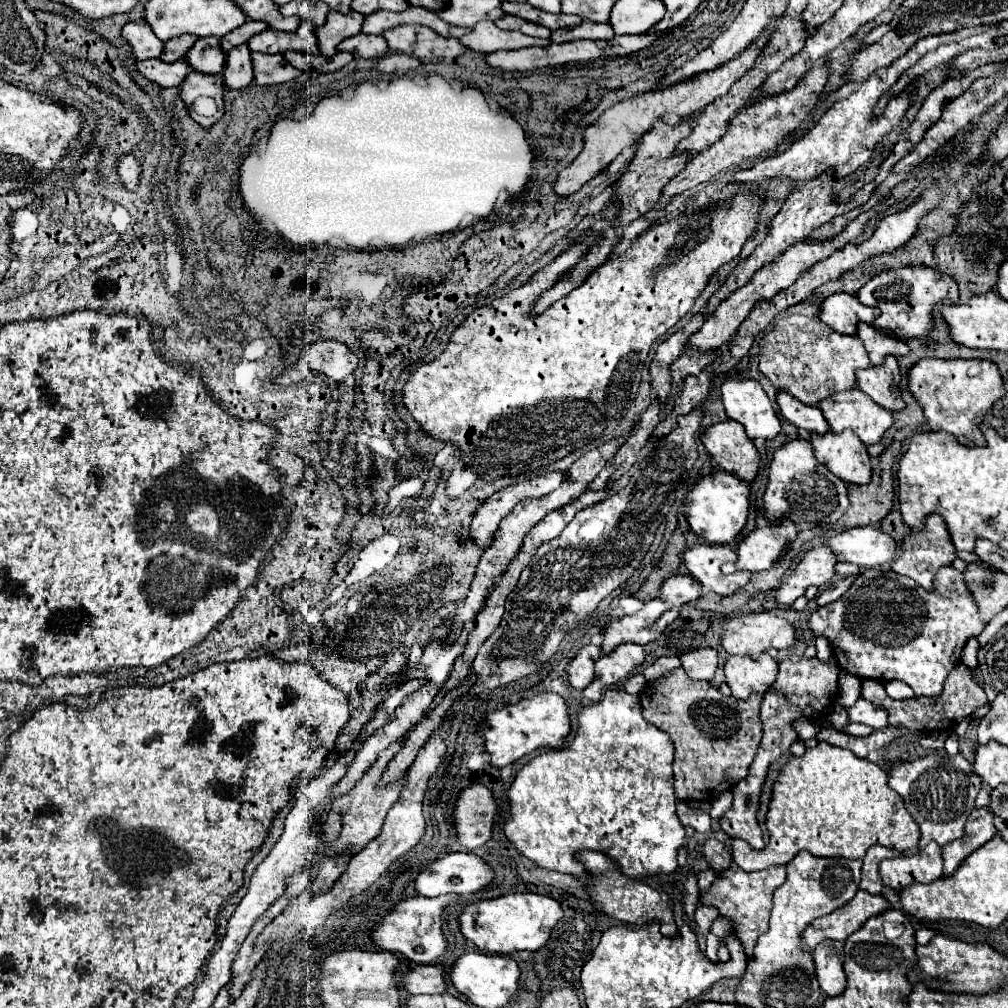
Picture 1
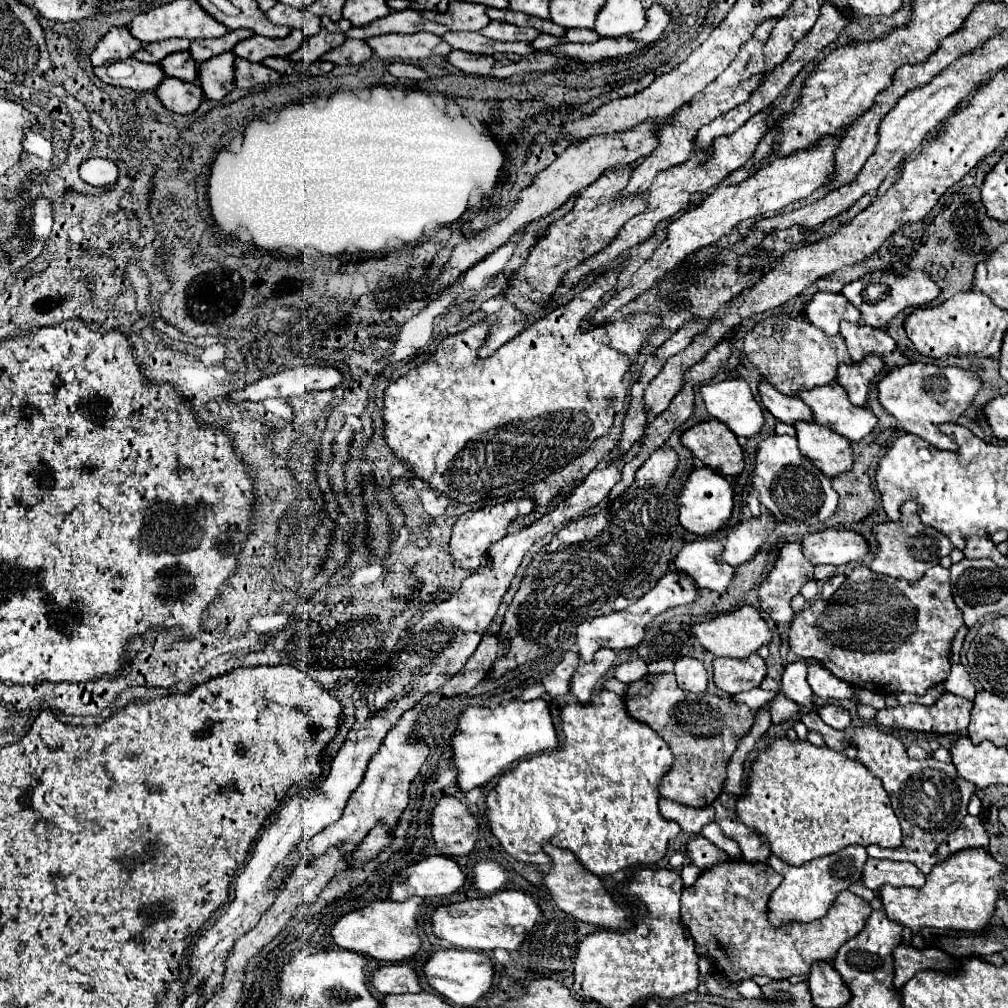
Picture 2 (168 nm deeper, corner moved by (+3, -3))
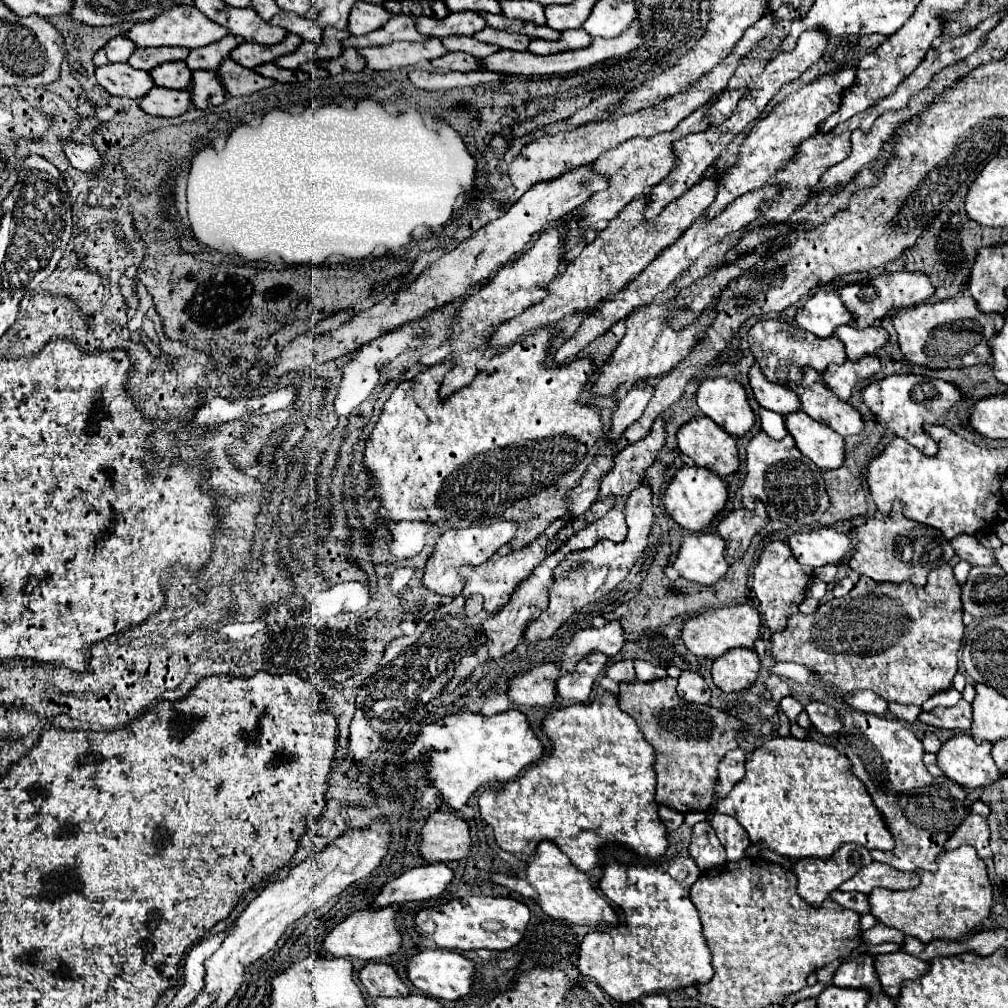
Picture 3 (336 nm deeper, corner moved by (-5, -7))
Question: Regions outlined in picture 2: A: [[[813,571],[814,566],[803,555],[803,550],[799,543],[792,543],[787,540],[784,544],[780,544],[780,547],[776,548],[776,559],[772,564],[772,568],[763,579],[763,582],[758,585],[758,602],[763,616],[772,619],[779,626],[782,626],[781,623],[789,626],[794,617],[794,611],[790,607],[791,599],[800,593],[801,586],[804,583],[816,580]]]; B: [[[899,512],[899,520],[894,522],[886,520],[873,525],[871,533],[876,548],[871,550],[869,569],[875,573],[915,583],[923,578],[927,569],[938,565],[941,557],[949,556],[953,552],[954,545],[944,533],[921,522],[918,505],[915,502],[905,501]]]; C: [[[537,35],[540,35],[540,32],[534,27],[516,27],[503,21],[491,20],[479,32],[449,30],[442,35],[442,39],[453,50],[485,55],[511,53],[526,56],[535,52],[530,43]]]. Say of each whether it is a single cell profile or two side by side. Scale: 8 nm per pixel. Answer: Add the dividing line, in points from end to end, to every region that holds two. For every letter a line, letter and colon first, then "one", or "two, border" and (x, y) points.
A: one
B: one
C: two, border (478, 32), (495, 40), (525, 40), (529, 44)

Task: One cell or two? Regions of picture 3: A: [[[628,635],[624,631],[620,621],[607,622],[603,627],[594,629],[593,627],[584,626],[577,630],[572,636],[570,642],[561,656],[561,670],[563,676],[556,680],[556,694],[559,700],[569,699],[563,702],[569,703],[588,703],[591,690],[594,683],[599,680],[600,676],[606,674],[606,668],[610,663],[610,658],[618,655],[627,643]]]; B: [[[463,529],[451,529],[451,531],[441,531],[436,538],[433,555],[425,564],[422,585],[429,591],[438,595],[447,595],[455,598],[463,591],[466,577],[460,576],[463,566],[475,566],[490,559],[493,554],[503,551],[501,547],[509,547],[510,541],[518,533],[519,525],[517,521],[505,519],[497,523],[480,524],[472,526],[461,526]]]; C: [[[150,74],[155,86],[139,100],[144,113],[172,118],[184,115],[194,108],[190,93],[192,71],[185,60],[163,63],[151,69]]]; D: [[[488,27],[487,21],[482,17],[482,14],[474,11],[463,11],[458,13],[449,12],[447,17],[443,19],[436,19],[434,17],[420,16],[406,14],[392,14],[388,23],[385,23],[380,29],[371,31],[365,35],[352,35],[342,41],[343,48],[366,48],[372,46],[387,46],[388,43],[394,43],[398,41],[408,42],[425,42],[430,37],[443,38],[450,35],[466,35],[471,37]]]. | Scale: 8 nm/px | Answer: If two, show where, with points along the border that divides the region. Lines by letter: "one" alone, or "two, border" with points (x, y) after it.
A: two, border (609, 658), (605, 654), (596, 651), (583, 658), (570, 672), (564, 672)
B: one
C: two, border (155, 86), (172, 89), (189, 90)
D: two, border (416, 17), (414, 19), (415, 26), (421, 32), (430, 36)

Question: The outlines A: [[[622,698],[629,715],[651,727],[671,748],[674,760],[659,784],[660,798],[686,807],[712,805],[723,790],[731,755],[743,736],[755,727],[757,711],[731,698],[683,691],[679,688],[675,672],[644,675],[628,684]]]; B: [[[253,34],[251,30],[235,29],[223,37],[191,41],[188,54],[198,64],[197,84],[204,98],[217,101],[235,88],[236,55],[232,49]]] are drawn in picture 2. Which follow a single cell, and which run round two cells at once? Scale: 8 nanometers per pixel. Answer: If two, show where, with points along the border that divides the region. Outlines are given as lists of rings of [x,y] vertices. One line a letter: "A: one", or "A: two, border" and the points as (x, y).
A: one
B: two, border (231, 51), (227, 50), (198, 64)

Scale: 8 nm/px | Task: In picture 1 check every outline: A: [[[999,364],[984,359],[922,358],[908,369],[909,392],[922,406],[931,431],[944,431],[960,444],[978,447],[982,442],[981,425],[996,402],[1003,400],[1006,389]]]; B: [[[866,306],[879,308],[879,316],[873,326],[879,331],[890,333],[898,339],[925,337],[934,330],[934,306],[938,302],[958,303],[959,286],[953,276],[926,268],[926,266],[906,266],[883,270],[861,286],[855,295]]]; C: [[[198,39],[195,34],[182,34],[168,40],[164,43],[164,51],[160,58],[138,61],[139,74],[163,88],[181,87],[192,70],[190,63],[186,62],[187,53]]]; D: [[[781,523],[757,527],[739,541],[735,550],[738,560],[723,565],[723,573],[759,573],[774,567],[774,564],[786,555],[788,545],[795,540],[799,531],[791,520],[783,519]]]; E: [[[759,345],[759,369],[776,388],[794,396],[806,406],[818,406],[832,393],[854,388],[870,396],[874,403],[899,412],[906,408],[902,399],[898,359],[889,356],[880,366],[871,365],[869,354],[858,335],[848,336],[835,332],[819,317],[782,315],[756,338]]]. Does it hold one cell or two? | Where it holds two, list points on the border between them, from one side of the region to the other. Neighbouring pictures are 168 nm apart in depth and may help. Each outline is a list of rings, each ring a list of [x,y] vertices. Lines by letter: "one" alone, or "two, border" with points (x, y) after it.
A: one
B: one
C: two, border (160, 59), (169, 62), (185, 59)
D: one
E: two, border (871, 365), (861, 368), (855, 373), (857, 386)

